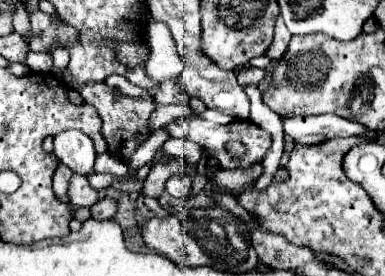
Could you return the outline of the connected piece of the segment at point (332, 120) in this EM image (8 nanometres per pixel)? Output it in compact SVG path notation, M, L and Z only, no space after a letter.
M334 113L328 115L308 115L308 117L282 117L284 133L298 143L322 143L332 137L360 135L366 129Z

